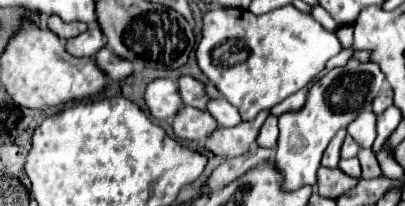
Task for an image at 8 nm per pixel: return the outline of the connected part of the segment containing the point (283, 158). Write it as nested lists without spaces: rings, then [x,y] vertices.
[[[349,60],[341,68],[327,72],[307,96],[307,102],[297,112],[287,112],[279,116],[279,142],[275,154],[275,166],[283,172],[283,190],[297,190],[305,184],[313,186],[317,180],[317,168],[321,166],[323,150],[339,128],[347,128],[363,110],[371,110],[373,98],[383,86],[383,72],[377,64],[363,64],[359,60]]]

